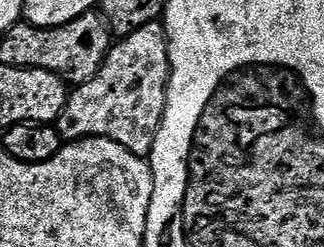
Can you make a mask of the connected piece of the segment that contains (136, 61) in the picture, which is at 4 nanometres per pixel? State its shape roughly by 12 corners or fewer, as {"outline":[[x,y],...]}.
{"outline":[[152,21],[70,92],[61,140],[148,158],[165,114],[169,40]]}

